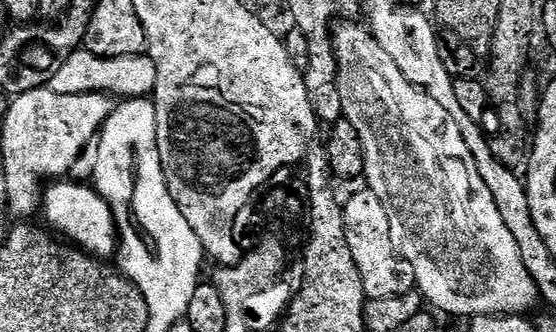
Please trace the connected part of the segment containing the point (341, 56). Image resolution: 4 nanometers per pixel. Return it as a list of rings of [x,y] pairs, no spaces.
[[[342,20],[333,27],[332,41],[334,43],[334,55],[338,65],[338,91],[342,101],[342,117],[347,118],[360,132],[360,140],[364,144],[364,160],[366,161],[366,172],[364,175],[365,185],[373,194],[380,196],[380,204],[388,212],[388,224],[392,232],[392,244],[396,252],[408,264],[412,264],[412,272],[416,272],[416,287],[419,294],[427,303],[435,306],[435,311],[443,310],[446,314],[493,314],[495,316],[526,316],[534,305],[540,302],[538,285],[532,280],[528,268],[524,268],[524,259],[520,257],[520,248],[516,248],[516,240],[512,232],[508,232],[508,224],[504,224],[504,216],[500,216],[500,208],[496,208],[496,200],[492,200],[492,192],[488,192],[488,184],[484,184],[484,176],[476,168],[476,160],[472,152],[468,152],[468,144],[464,144],[464,136],[460,132],[460,127],[456,125],[456,120],[448,116],[448,112],[441,104],[436,104],[432,96],[419,86],[414,86],[406,79],[404,72],[396,68],[392,61],[392,56],[380,48],[380,44],[374,39],[373,34],[365,25],[357,26],[359,23],[354,20]]]

